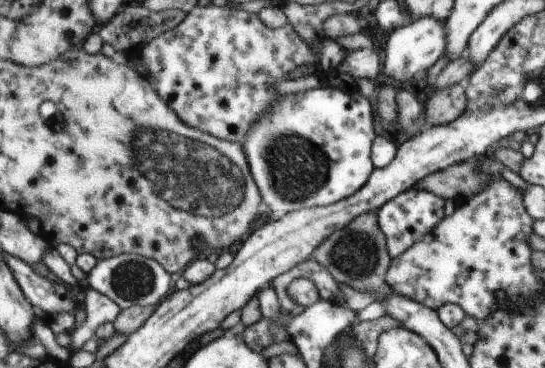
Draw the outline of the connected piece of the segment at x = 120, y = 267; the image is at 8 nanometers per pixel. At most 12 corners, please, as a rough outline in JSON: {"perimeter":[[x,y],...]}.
{"perimeter":[[129,253],[96,260],[89,288],[120,309],[155,307],[174,278]]}

